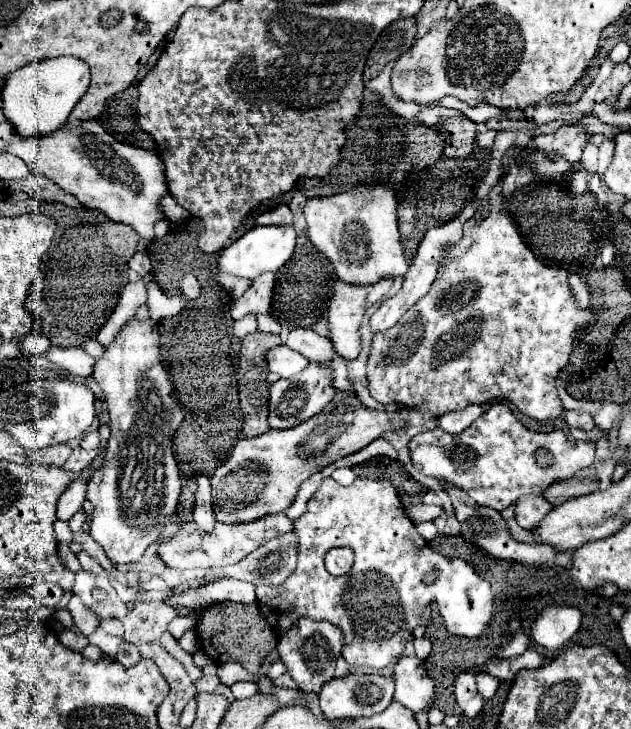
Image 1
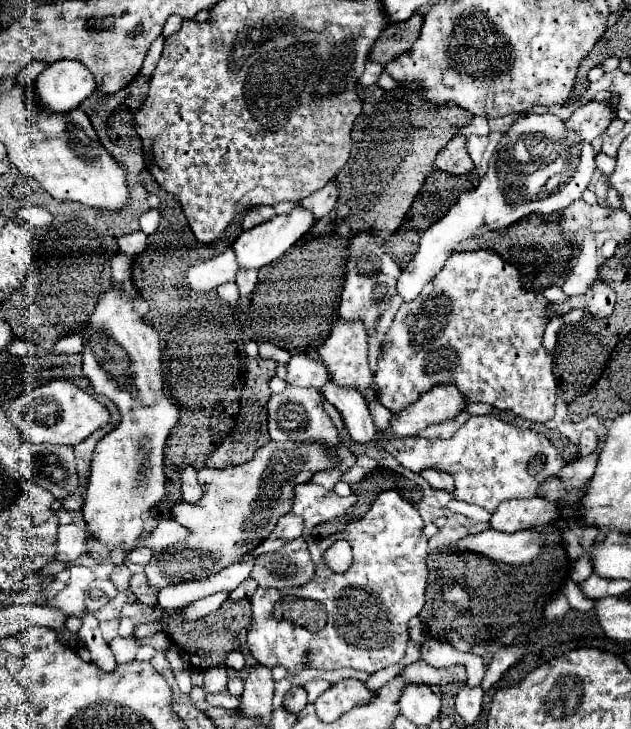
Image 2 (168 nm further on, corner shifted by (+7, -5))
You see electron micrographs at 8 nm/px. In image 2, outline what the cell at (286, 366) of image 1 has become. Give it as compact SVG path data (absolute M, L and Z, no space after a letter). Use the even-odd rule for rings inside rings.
M293 355L285 365L285 381L293 387L315 387L321 389L329 379L325 365L319 361L311 361L307 355Z

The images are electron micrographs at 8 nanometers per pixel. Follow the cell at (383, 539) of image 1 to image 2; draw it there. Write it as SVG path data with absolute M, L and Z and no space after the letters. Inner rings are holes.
M305 483L295 487L295 503L291 513L303 519L303 539L309 547L309 555L317 567L317 575L305 583L303 587L291 589L291 591L267 591L257 589L253 597L249 599L253 605L253 621L247 631L247 647L251 655L265 667L285 667L291 675L299 673L303 667L303 653L309 651L309 665L315 669L341 669L351 667L365 673L375 673L387 665L399 663L399 659L405 655L405 647L409 641L407 635L407 623L411 617L415 617L423 609L423 597L425 597L425 585L429 577L427 569L427 539L421 535L421 529L425 527L421 515L417 509L407 503L397 491L389 489L377 495L377 499L371 503L371 507L361 515L353 515L353 509L357 505L357 495L351 493L349 497L339 497L335 491L327 491L315 483ZM345 539L351 543L353 550L353 565L347 573L335 575L327 569L323 553L327 547L331 547L335 541ZM285 595L297 595L305 599L319 601L327 611L327 625L319 629L317 633L311 633L303 627L293 625L285 619L273 617L275 603Z

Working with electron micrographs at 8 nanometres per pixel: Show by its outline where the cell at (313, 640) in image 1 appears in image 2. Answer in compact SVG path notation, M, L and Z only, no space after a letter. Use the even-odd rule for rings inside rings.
M301 685L291 687L291 689L287 691L287 695L285 695L283 707L285 707L289 713L299 713L305 705L307 705L307 691L305 691Z

